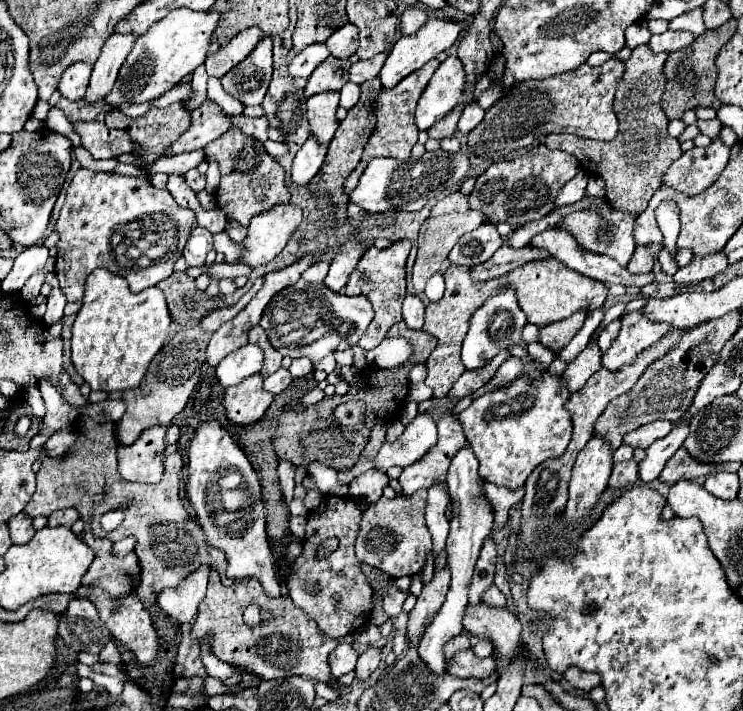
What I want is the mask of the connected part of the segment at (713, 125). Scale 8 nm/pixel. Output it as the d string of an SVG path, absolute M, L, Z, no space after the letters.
M712 119L712 121L698 121L698 127L704 135L708 135L710 139L716 139L720 135L720 129L722 129L722 123L718 119Z

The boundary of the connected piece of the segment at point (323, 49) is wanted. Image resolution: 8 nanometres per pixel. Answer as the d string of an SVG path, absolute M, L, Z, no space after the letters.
M324 43L310 45L310 47L306 47L304 51L300 51L292 59L292 65L288 67L288 71L292 71L294 77L308 79L310 73L314 73L314 69L320 65L320 61L324 61L328 57L330 57L330 51L328 51L328 47Z

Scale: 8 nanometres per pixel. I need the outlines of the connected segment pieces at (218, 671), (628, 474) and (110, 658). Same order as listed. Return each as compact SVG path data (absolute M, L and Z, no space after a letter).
M204 639L200 649L202 649L202 661L204 661L210 677L222 681L224 685L238 685L242 681L242 677L232 669L232 665L224 663L224 661L216 661L216 657L212 657L210 639Z
M634 459L624 461L620 465L614 465L610 475L610 487L620 489L626 485L634 485L638 481L638 463Z
M110 641L110 643L104 647L104 651L100 653L100 659L102 659L104 663L116 663L116 665L122 661L120 651L118 651L118 647L116 647L114 641Z

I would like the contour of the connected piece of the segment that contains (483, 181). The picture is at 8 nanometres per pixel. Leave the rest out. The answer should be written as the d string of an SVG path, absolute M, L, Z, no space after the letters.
M546 145L534 147L530 153L524 153L510 161L498 161L488 167L484 175L478 177L472 193L470 205L476 211L486 213L488 223L508 223L510 227L522 227L528 221L546 217L556 203L556 197L564 183L574 179L580 171L576 157L564 151L552 151Z

